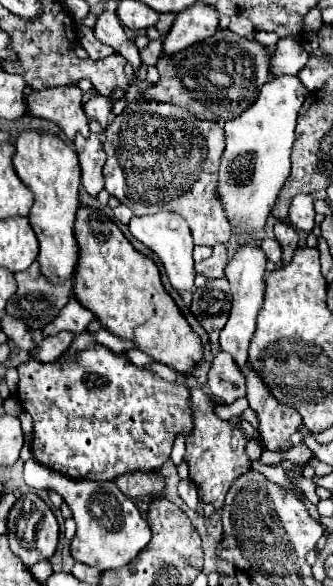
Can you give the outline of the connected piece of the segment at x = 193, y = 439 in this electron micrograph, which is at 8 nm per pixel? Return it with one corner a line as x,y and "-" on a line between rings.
191,390
191,402
195,410
195,430
187,438
185,462
189,466
189,478
195,482
203,504
213,504
217,510
223,506
229,486
251,468
251,460
245,454
245,436
239,428
221,420
215,414
213,400
203,390

